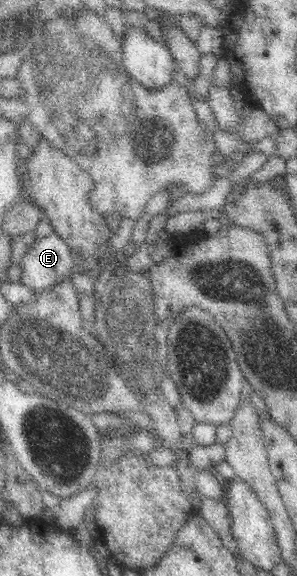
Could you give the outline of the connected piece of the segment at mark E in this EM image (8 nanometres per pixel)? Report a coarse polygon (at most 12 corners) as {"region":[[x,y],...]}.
{"region":[[54,232],[18,263],[17,284],[37,294],[70,275],[71,250]]}

